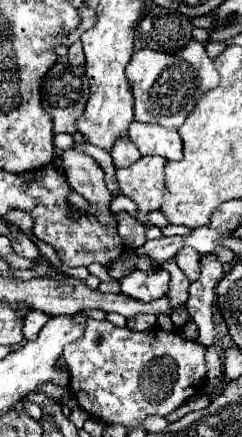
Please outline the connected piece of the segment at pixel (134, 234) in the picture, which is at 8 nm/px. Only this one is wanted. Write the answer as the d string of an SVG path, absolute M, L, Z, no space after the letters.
M121 212L119 216L121 216L119 236L121 236L125 248L131 250L131 248L143 246L143 244L147 242L147 238L145 238L145 230L147 230L147 228L145 228L143 224L139 224L135 218L131 218L129 214L125 214L125 212Z

